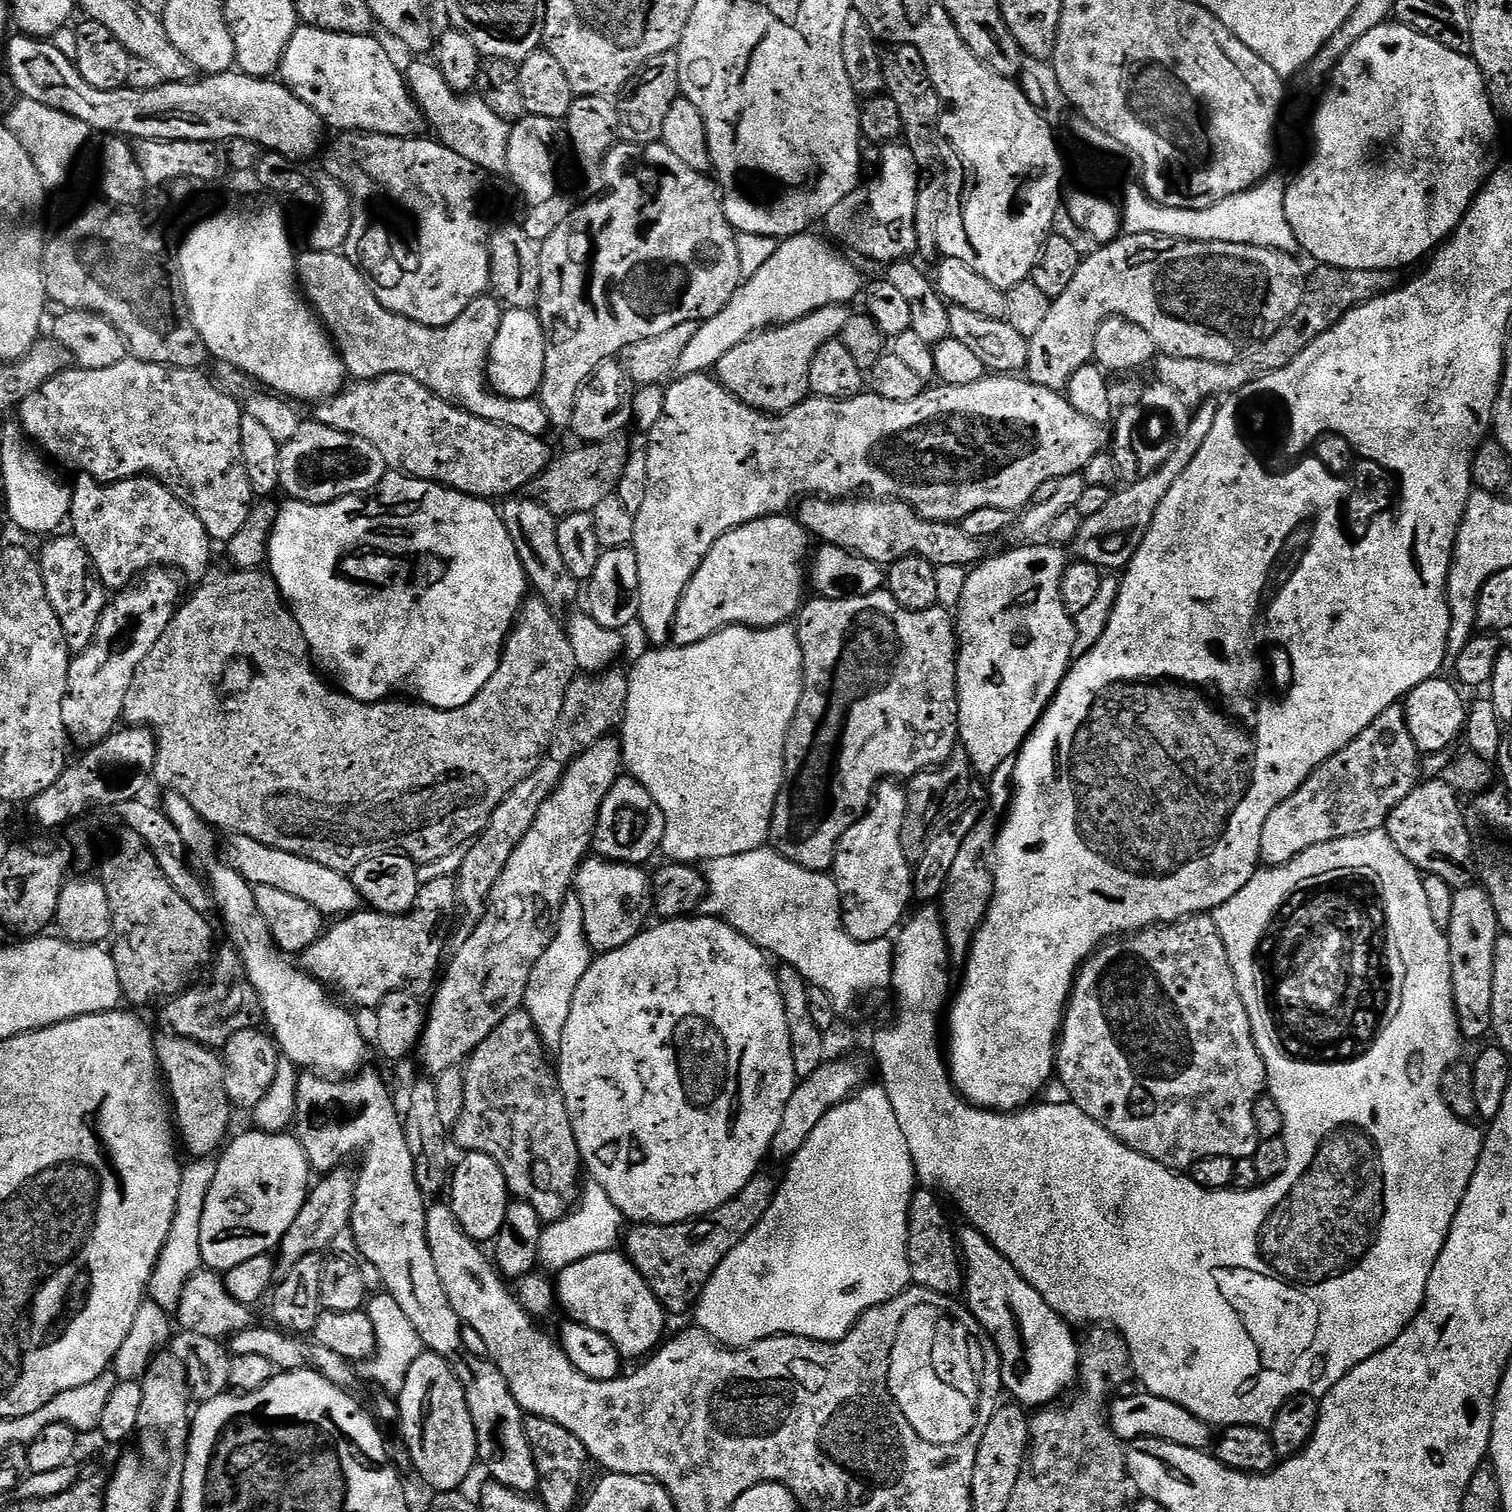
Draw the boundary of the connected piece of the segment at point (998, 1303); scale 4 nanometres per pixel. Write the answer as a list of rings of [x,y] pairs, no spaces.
[[[964,1226],[954,1239],[964,1273],[962,1296],[968,1299],[971,1319],[980,1323],[996,1343],[1001,1386],[1016,1399],[1013,1401],[1017,1405],[1029,1409],[1053,1405],[1078,1380],[1080,1354],[1077,1337],[1072,1337],[1073,1329],[976,1228]]]

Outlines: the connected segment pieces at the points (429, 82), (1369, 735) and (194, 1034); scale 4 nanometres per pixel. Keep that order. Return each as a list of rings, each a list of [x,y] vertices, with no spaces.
[[[414,62],[405,67],[408,90],[419,105],[427,125],[435,132],[440,143],[461,154],[480,167],[481,171],[493,174],[503,171],[507,165],[511,125],[494,114],[483,99],[474,94],[461,94],[449,87],[441,72],[433,63]]]
[[[1400,704],[1390,706],[1350,742],[1338,754],[1326,758],[1322,766],[1318,766],[1304,782],[1274,810],[1270,810],[1270,818],[1266,818],[1266,826],[1262,826],[1260,839],[1260,859],[1269,868],[1277,868],[1290,862],[1302,850],[1310,850],[1310,846],[1322,846],[1322,842],[1334,842],[1338,838],[1350,838],[1358,834],[1381,831],[1387,825],[1388,815],[1410,794],[1418,783],[1422,772],[1422,754],[1416,749],[1416,743],[1410,738],[1404,709]]]
[[[224,946],[220,953],[215,953],[211,968],[212,977],[205,984],[189,986],[179,996],[173,996],[165,1003],[168,1005],[160,1012],[160,1024],[169,1028],[173,1037],[220,1050],[234,1034],[255,1029],[262,1017],[256,992],[249,986],[240,959],[231,947]]]

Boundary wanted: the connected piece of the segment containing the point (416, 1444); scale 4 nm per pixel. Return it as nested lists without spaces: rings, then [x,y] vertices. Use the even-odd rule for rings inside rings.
[[[425,1351],[406,1374],[398,1393],[400,1418],[398,1429],[416,1472],[433,1488],[433,1493],[463,1489],[472,1467],[477,1467],[476,1431],[466,1406],[464,1387],[451,1366],[440,1356]]]

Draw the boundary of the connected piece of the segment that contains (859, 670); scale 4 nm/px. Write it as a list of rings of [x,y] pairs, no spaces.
[[[881,590],[874,594],[866,594],[865,596],[855,596],[854,598],[846,598],[845,600],[822,600],[819,598],[809,599],[807,603],[801,607],[798,613],[798,621],[795,625],[796,637],[800,643],[802,650],[802,662],[804,663],[804,689],[802,690],[802,698],[798,702],[798,710],[792,719],[792,725],[788,728],[788,737],[784,740],[784,781],[780,787],[780,793],[776,799],[776,805],[772,811],[772,818],[768,821],[768,838],[767,843],[772,851],[777,852],[782,858],[805,868],[807,872],[822,872],[827,873],[832,866],[832,859],[836,857],[836,847],[842,838],[842,834],[846,834],[846,830],[850,830],[850,826],[854,824],[859,816],[863,816],[865,809],[872,800],[872,793],[875,791],[876,785],[887,781],[889,778],[895,778],[897,781],[904,782],[913,776],[917,776],[920,772],[926,772],[934,768],[939,768],[940,765],[947,763],[957,751],[958,748],[958,729],[956,726],[956,658],[958,655],[958,637],[954,627],[954,616],[951,611],[948,612],[943,606],[927,608],[921,612],[914,610],[906,610],[898,601],[894,599],[887,590]]]

